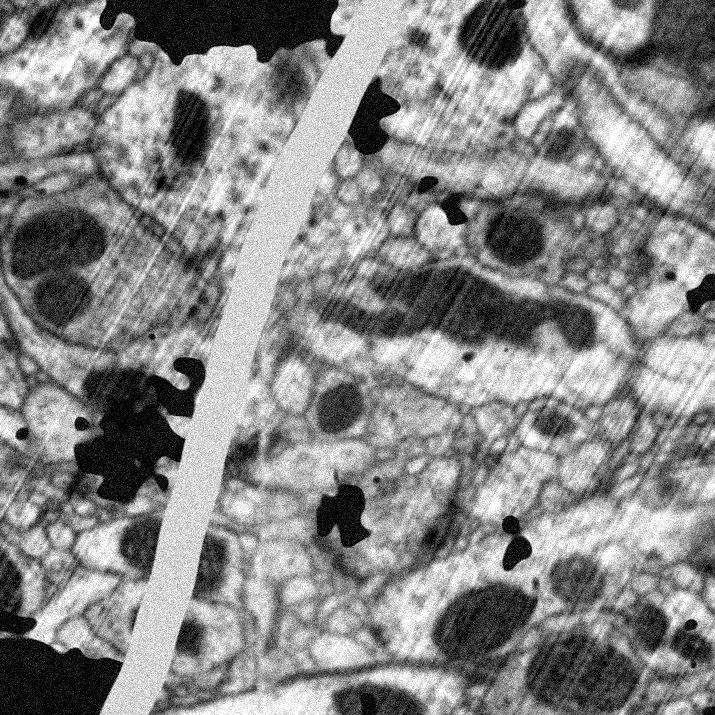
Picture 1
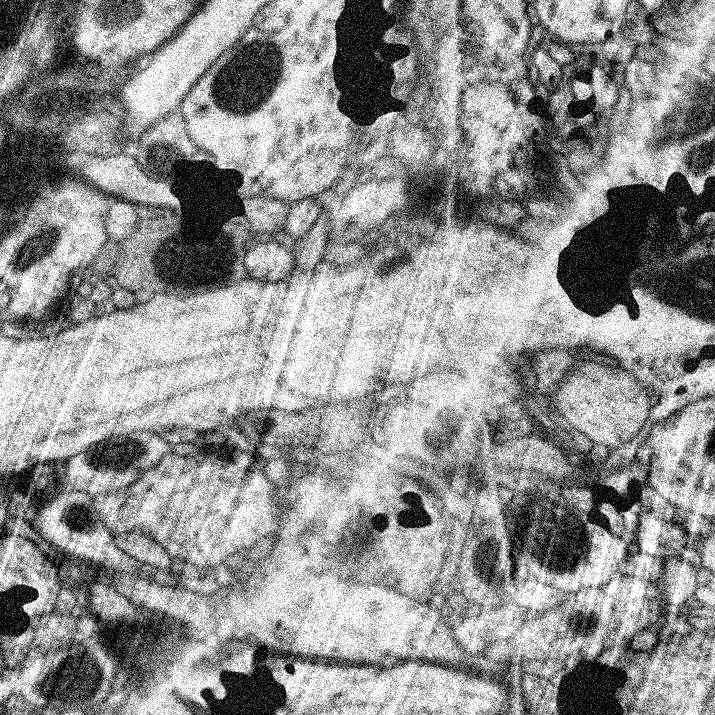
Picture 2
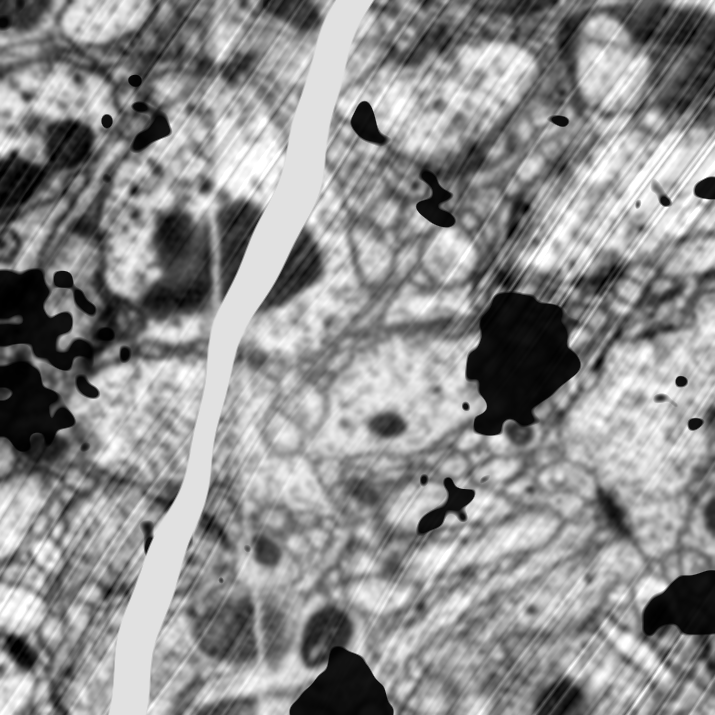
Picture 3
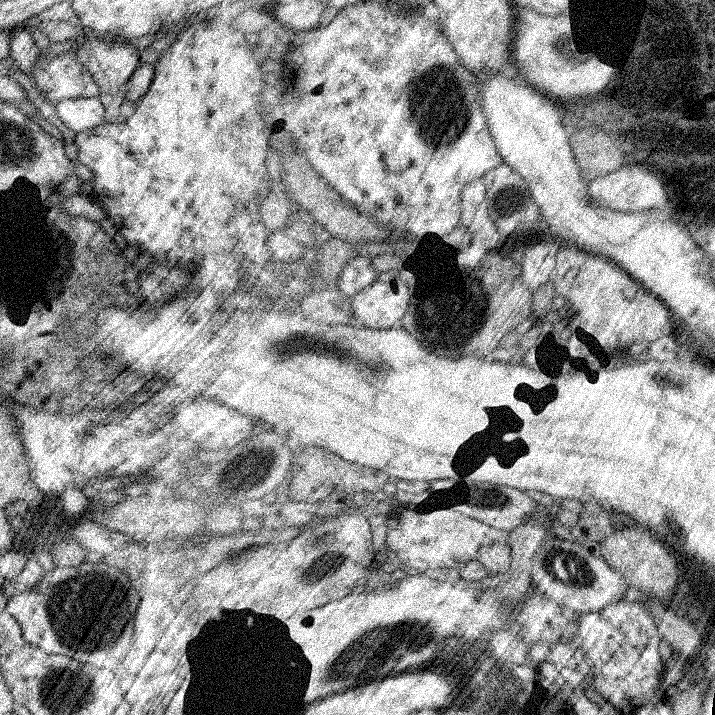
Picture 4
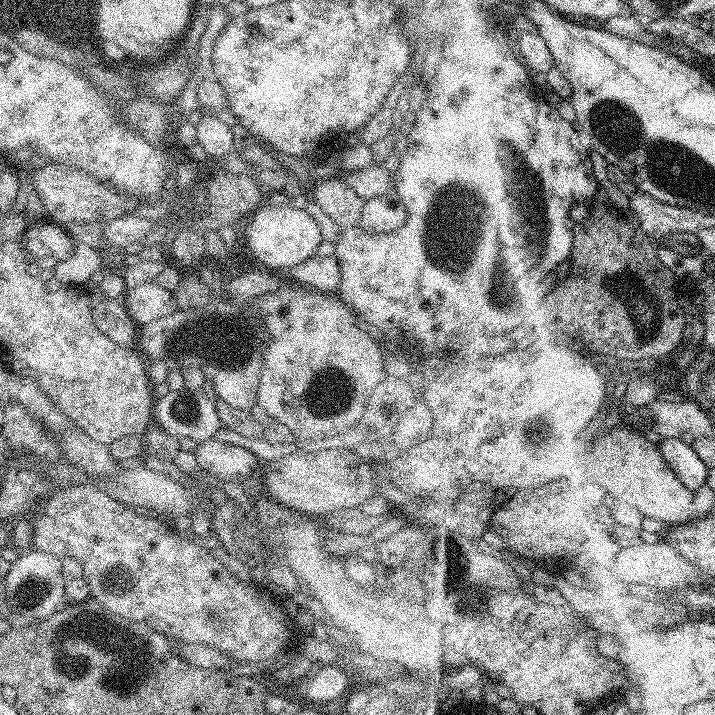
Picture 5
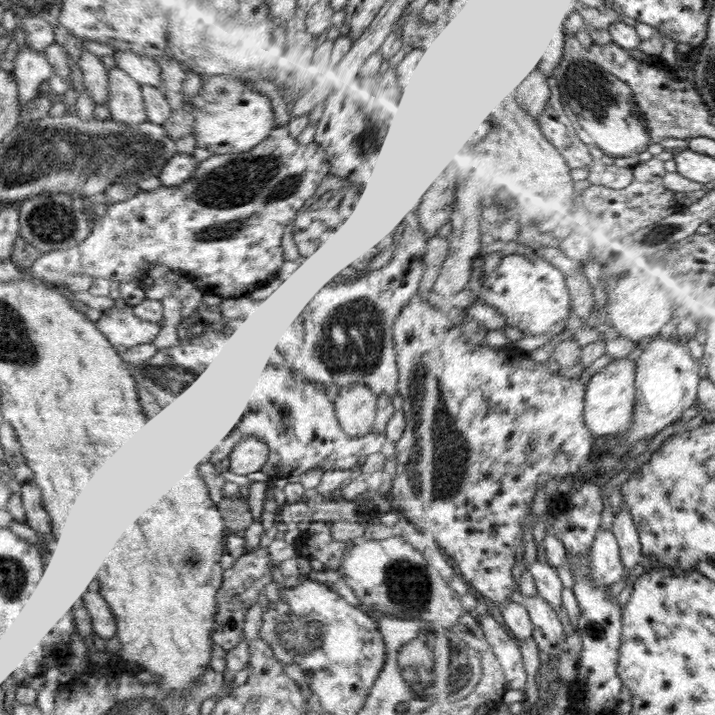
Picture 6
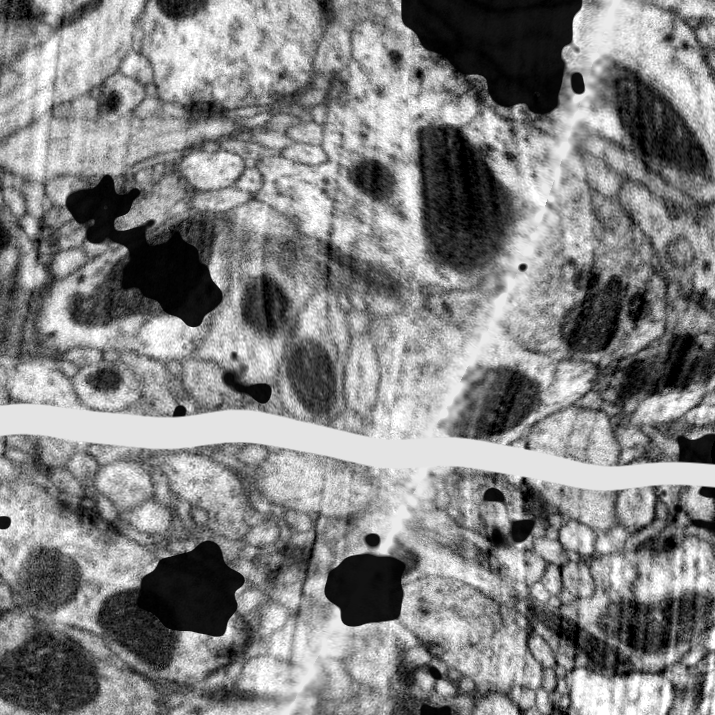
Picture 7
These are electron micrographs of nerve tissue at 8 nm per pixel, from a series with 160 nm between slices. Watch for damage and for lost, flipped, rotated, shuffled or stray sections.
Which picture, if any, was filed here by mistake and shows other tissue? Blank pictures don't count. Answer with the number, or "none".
6

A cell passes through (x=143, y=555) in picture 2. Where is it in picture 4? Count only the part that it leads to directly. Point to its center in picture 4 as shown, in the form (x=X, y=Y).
(x=496, y=559)

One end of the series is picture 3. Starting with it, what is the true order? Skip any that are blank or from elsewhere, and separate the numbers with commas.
3, 5, 7, 1, 4, 2

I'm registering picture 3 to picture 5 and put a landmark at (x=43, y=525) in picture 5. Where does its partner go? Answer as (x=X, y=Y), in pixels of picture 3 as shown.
(x=660, y=567)

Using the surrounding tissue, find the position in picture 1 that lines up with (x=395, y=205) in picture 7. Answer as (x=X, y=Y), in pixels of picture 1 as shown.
(x=242, y=207)

